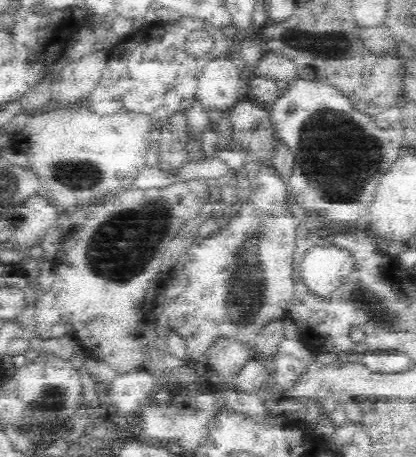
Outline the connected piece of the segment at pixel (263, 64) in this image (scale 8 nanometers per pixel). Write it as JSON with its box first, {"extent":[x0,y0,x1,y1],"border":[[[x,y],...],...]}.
{"extent":[251,53,297,85],"border":[[[264,53],[251,75],[260,76],[287,85],[297,78],[296,62],[280,53]]]}

